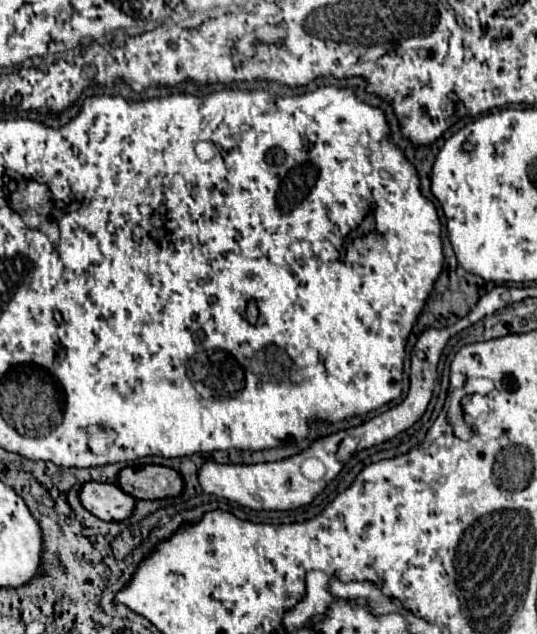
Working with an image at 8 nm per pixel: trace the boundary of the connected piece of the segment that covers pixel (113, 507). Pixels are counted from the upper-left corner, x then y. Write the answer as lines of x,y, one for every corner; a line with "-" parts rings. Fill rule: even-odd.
87,482
81,490
83,506
105,522
123,522
133,514
133,496
125,494
117,484

